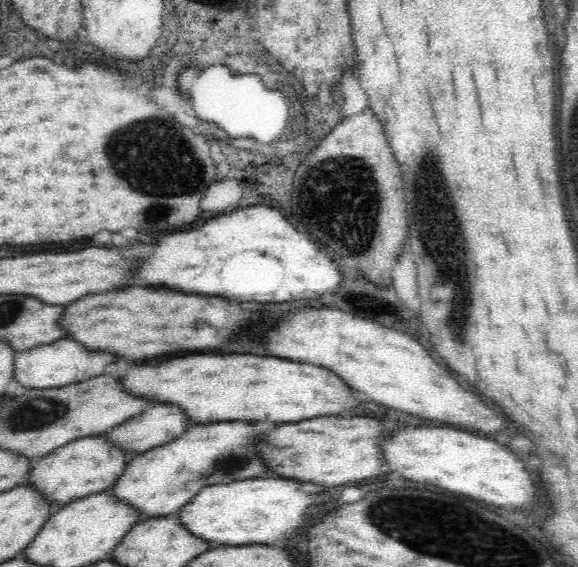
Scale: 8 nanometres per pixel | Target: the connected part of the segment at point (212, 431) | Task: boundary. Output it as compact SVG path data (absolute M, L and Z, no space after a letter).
M250 420L206 422L192 425L180 437L132 455L127 462L122 477L111 486L118 500L132 504L140 510L141 515L148 517L176 515L190 503L193 497L208 485L228 485L234 481L256 479L268 475L272 469L260 459L258 453L258 423Z

